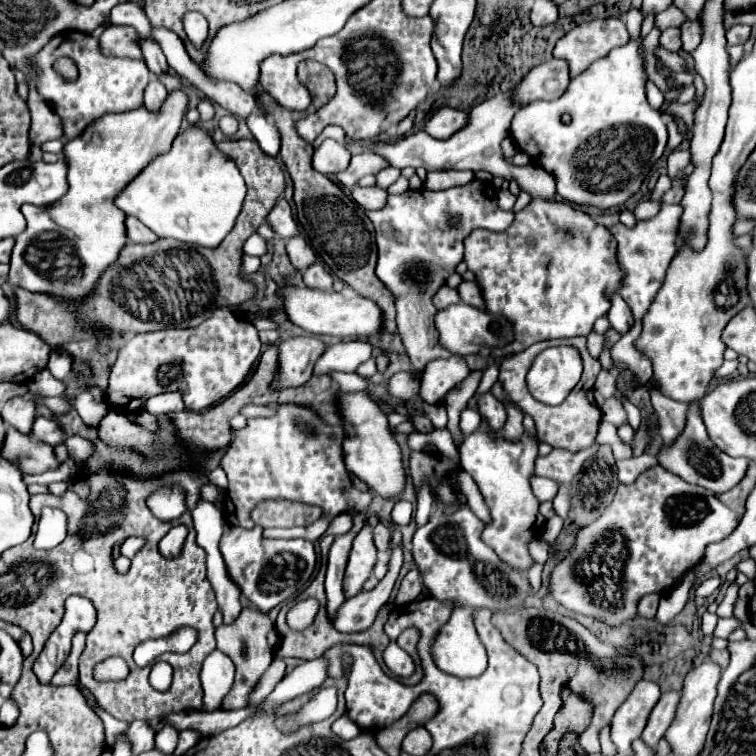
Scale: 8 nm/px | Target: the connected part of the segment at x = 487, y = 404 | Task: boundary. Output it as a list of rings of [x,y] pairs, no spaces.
[[[491,393],[479,395],[475,399],[477,399],[477,411],[483,417],[483,421],[487,421],[487,425],[489,425],[491,431],[499,431],[503,427],[505,419],[507,419],[505,407]]]

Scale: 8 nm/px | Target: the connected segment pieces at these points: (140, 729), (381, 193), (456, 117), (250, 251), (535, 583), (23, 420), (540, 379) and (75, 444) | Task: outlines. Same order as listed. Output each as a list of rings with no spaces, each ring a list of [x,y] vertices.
[[[133,721],[127,733],[127,739],[132,745],[133,755],[152,750],[155,746],[155,731],[145,721]]]
[[[353,187],[351,189],[351,195],[353,199],[367,211],[375,211],[375,209],[381,209],[385,203],[387,203],[387,191],[381,189],[381,187]]]
[[[441,107],[427,121],[425,133],[429,133],[435,139],[445,139],[451,137],[455,131],[459,131],[465,125],[465,121],[467,121],[467,113],[451,107]]]
[[[253,233],[247,241],[245,241],[245,245],[243,245],[243,251],[247,253],[247,255],[255,255],[255,257],[261,257],[265,251],[267,251],[267,245],[265,245],[265,241],[257,235],[257,233]]]
[[[535,563],[535,565],[527,571],[527,577],[529,577],[529,583],[531,583],[533,591],[539,591],[539,587],[541,587],[541,571],[543,571],[543,565],[539,565],[539,563]]]
[[[13,397],[1,409],[3,421],[13,425],[21,433],[31,433],[31,425],[35,419],[35,403],[29,397]]]
[[[553,347],[539,353],[527,373],[531,395],[545,405],[559,405],[583,373],[579,353],[571,347]]]
[[[73,435],[64,442],[69,459],[74,462],[84,462],[93,452],[93,444],[79,435]]]

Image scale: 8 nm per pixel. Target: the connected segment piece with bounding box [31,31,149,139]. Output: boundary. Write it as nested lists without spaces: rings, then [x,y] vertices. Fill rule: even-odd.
[[[65,31],[53,37],[35,57],[31,57],[33,65],[41,71],[37,79],[37,91],[47,101],[47,105],[63,117],[65,123],[65,139],[75,139],[91,121],[99,119],[105,113],[123,113],[133,111],[143,105],[143,91],[149,83],[149,69],[145,61],[135,59],[117,59],[103,57],[99,53],[97,39],[79,31]],[[61,55],[71,57],[79,67],[79,79],[73,83],[65,83],[49,65],[49,61],[59,59]]]

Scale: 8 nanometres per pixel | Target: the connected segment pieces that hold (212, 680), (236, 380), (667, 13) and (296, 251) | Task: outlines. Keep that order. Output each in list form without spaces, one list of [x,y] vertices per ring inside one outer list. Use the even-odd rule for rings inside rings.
[[[215,649],[203,663],[200,671],[200,682],[203,689],[203,709],[200,711],[214,711],[221,705],[221,699],[233,685],[235,667],[231,659],[218,649]]]
[[[227,307],[215,309],[213,315],[195,329],[165,329],[159,333],[129,335],[111,367],[109,387],[105,391],[107,403],[121,413],[133,413],[153,395],[181,391],[189,411],[203,411],[231,395],[243,383],[259,353],[261,343],[257,329],[233,315]]]
[[[672,4],[665,11],[656,14],[654,26],[659,30],[666,29],[667,27],[680,27],[685,20],[685,14]]]
[[[302,235],[291,237],[287,241],[287,255],[289,255],[293,267],[299,271],[307,269],[307,265],[311,265],[317,259],[315,250]]]

